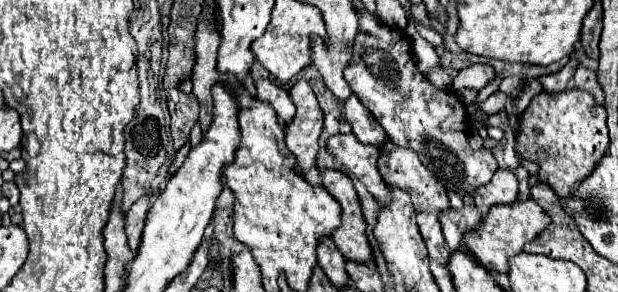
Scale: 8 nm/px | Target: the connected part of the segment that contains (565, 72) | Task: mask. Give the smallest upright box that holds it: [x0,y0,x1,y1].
[541,57,579,93]

